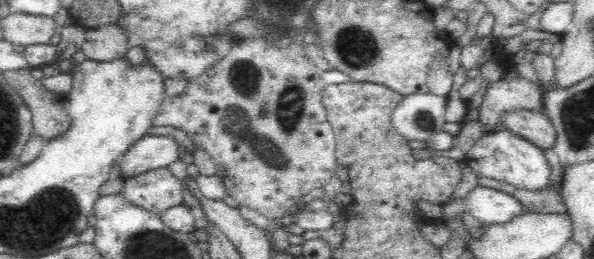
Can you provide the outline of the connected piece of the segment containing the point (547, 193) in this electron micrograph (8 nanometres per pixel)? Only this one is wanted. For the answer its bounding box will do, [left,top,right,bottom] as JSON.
[479,177,567,212]

